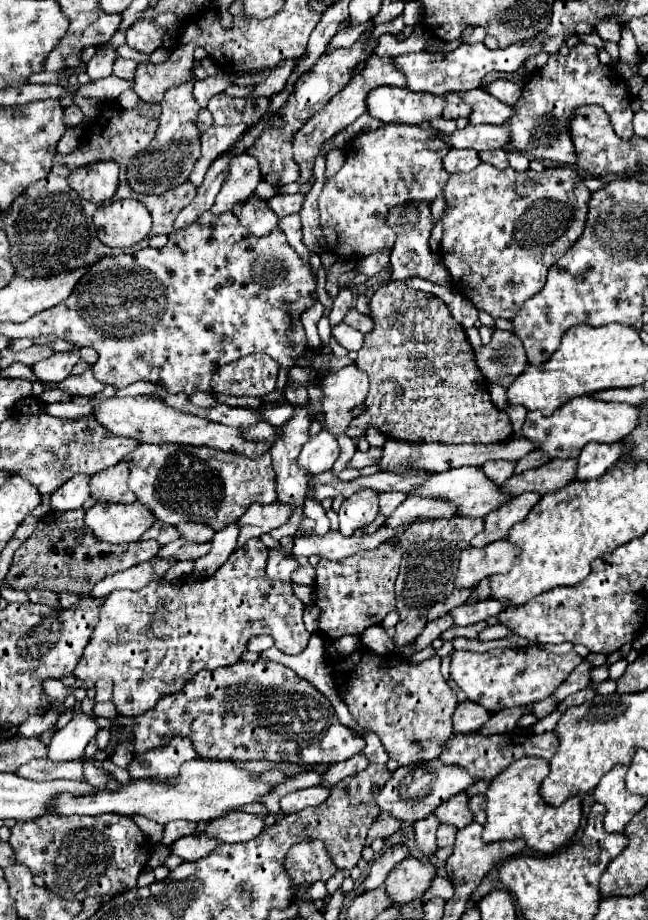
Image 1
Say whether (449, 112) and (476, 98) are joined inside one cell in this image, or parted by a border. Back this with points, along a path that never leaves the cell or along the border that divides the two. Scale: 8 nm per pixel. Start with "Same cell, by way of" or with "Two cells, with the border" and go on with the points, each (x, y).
Two cells, with the border (458, 92), (458, 95), (471, 107), (471, 113), (468, 118)

